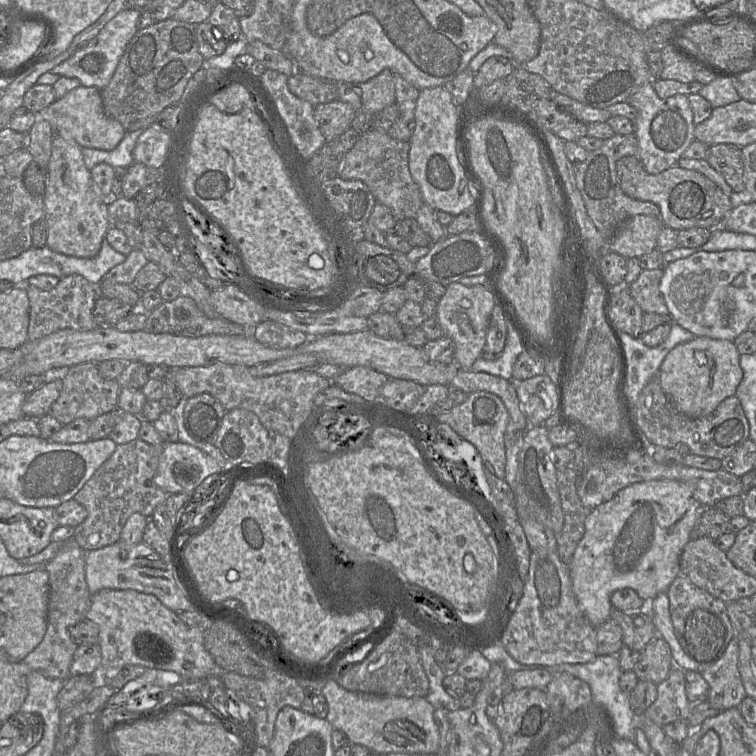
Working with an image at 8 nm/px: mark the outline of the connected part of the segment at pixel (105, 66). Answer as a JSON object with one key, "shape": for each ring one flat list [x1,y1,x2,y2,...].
{"shape":[[126,8,122,10,84,48,78,50,73,56,55,66,51,72,63,77,77,78,80,80,81,85,86,87,103,89,112,79,128,43,139,30,138,24,141,15,135,9]]}

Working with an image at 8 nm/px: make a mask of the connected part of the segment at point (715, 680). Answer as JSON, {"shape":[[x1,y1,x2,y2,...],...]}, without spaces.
{"shape":[[734,637,725,652,705,669,703,678,710,686,708,701,720,711,739,707,747,693,739,670,738,639]]}

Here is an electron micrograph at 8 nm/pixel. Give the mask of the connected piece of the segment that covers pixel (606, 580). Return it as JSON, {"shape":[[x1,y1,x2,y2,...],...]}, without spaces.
{"shape":[[650,480,631,484,618,491,611,500,590,510,585,519,584,535,575,549,569,566,569,571,572,591,575,595,578,606,592,626,597,628,610,618,613,610,610,598,612,593,616,590,624,588,631,588,635,590,639,597,646,602,646,607,648,607,648,604,650,604,659,593,667,592,671,583,680,574,680,558,685,545,690,540,690,532,696,521,699,520,701,507,701,504,694,498,691,487,684,482,675,480]]}

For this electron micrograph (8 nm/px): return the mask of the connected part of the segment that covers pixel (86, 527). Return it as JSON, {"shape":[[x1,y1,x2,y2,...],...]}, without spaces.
{"shape":[[141,439,118,444,113,454,94,472,74,496,88,511,86,519,75,527,73,539,86,552,120,540,121,531,133,513,151,518,155,508,168,496,154,483,158,467,158,448]]}

